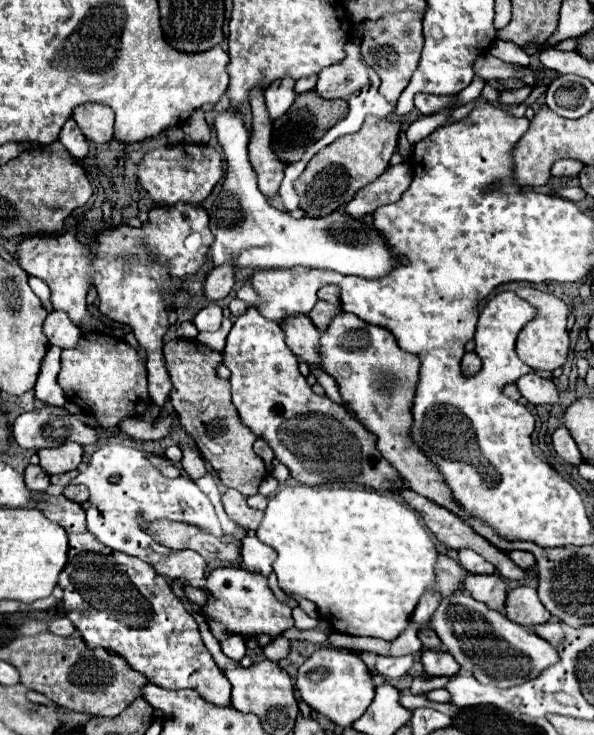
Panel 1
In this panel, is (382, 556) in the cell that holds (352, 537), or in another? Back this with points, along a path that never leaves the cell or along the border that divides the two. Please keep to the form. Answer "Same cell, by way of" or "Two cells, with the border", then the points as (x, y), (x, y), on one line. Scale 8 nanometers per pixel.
Same cell, by way of (372, 542)

